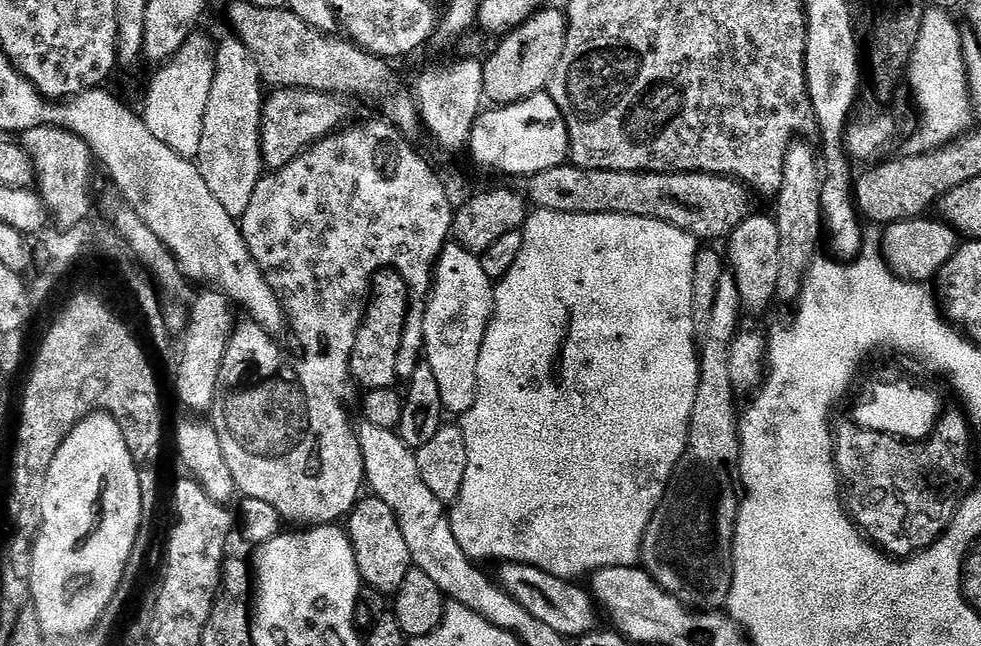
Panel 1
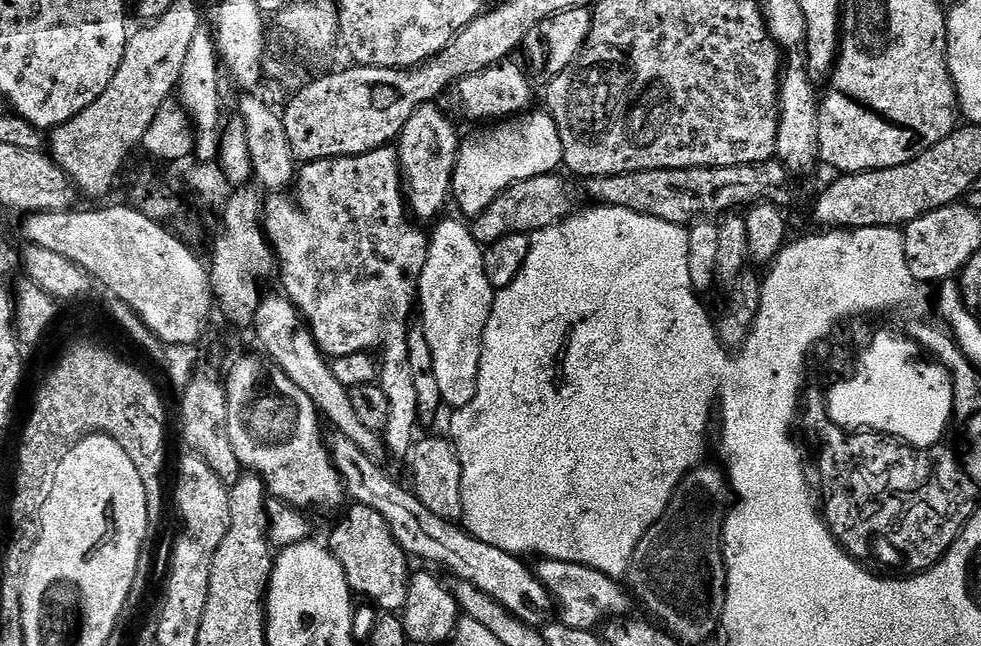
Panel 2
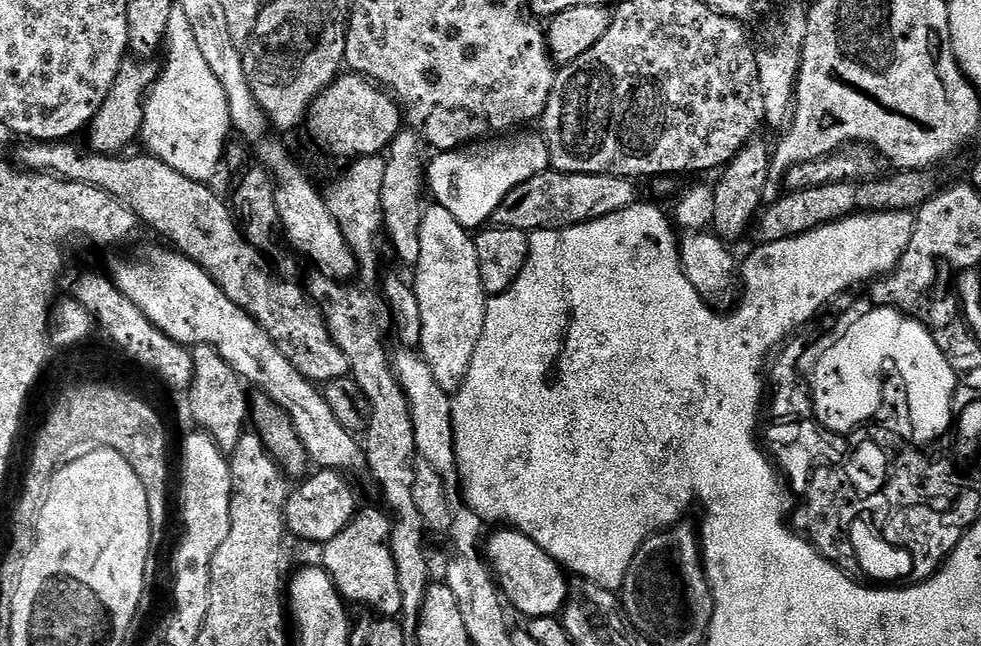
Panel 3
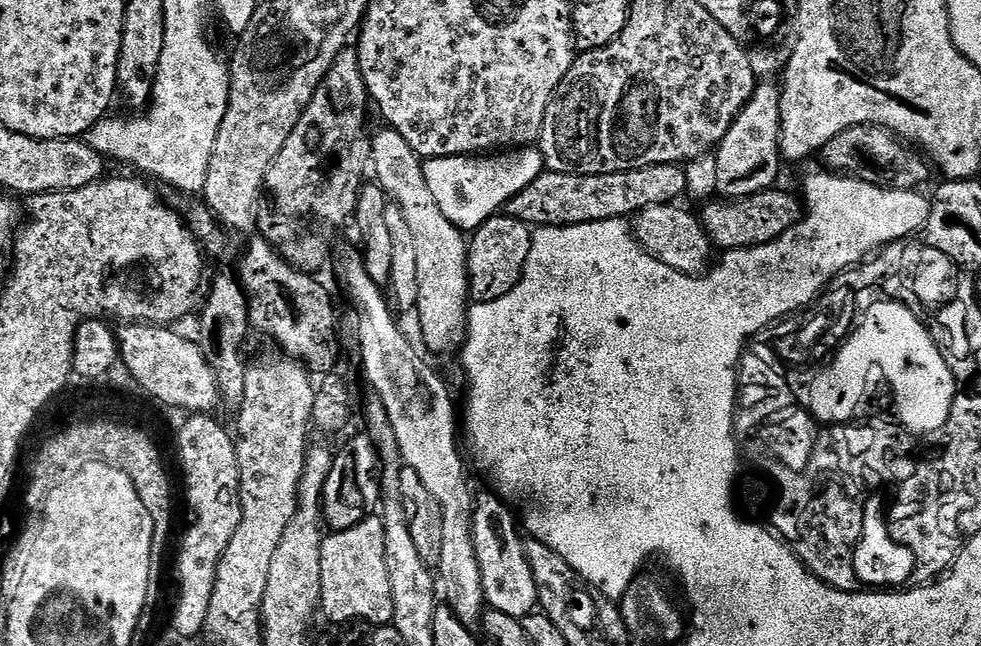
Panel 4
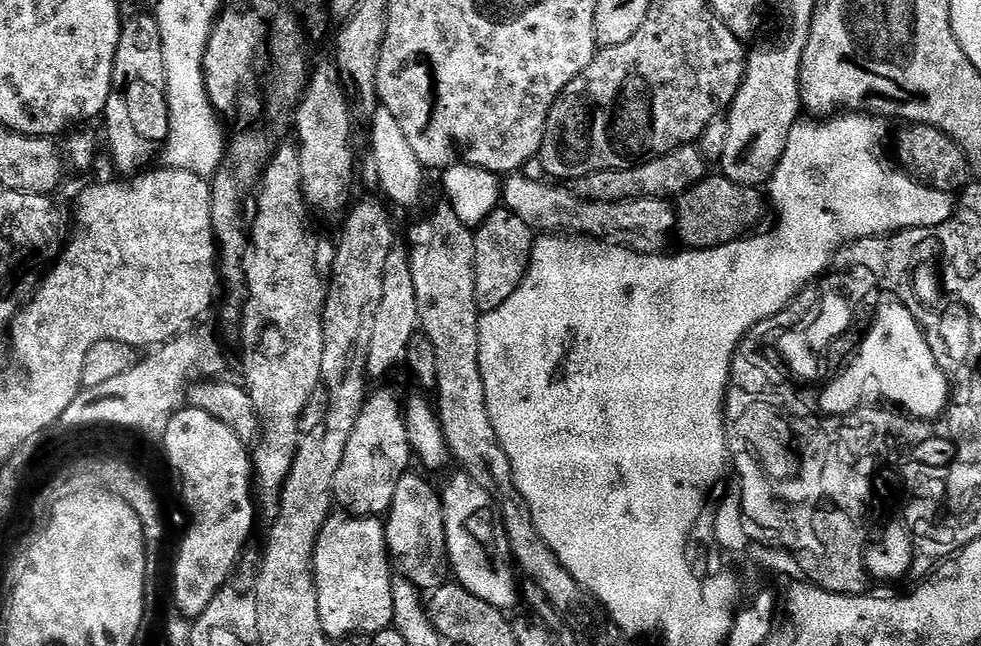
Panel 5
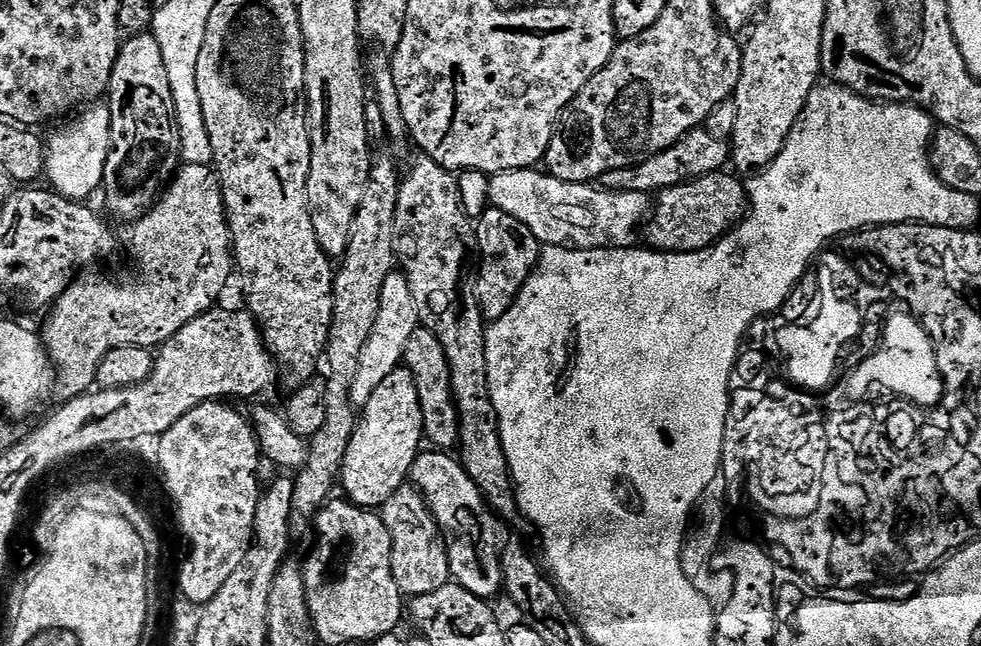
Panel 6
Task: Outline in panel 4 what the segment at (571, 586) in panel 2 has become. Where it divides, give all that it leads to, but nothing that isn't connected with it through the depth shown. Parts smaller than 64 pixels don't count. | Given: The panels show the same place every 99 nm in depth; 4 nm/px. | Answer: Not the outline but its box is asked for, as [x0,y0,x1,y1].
[473,494,540,621]

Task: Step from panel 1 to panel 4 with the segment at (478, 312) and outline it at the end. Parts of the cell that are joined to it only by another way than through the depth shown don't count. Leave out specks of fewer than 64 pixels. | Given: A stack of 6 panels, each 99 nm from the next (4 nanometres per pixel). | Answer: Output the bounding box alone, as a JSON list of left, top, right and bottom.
[372,130,470,356]

